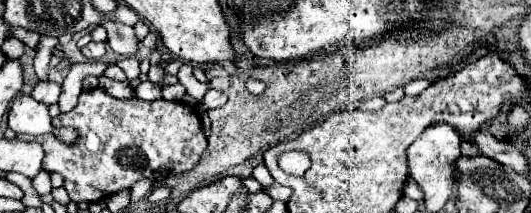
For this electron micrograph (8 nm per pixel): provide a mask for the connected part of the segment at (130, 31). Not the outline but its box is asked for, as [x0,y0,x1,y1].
[102,22,140,56]

